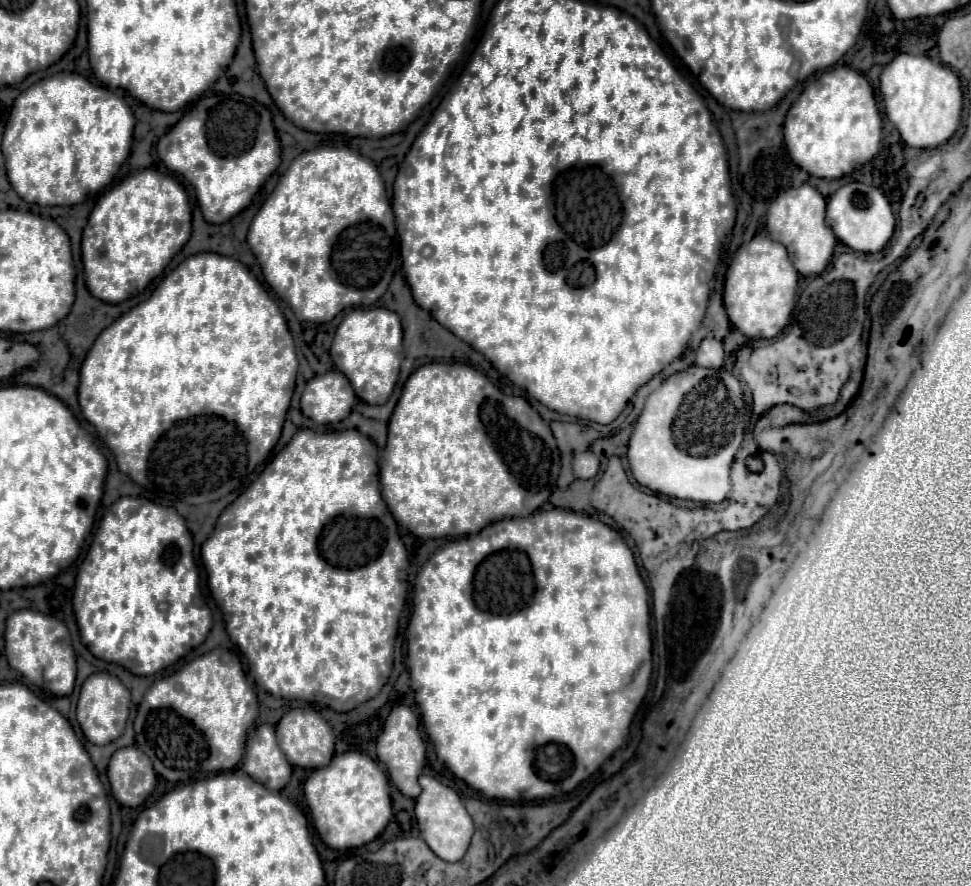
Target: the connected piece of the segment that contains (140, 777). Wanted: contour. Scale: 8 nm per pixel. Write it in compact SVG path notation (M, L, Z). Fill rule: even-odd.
M136 746L120 748L108 764L108 780L114 798L128 808L140 806L156 784L156 772L150 758Z

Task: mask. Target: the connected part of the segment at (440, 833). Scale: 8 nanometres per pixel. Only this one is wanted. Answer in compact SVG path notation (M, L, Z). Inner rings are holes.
M420 776L420 786L422 786L422 794L416 798L416 820L418 820L420 836L424 838L428 848L438 858L442 858L446 862L462 860L462 856L466 854L466 850L470 846L470 838L474 834L474 824L462 804L460 796L452 788L444 786L442 782L438 782L432 776Z

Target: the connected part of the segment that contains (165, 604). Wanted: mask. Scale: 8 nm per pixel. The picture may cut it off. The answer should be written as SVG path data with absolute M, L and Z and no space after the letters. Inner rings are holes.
M141 497L118 498L106 510L76 576L72 606L82 644L96 658L120 664L138 676L156 674L202 644L212 627L212 615L201 600L192 548L192 534L172 507L164 507Z

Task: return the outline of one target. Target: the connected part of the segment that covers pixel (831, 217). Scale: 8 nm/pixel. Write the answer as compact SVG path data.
M850 182L838 188L830 198L828 198L828 210L826 210L826 224L834 230L836 238L850 246L856 252L880 252L888 240L894 234L894 214L892 208L886 200L886 196L874 188L866 186L862 182Z

